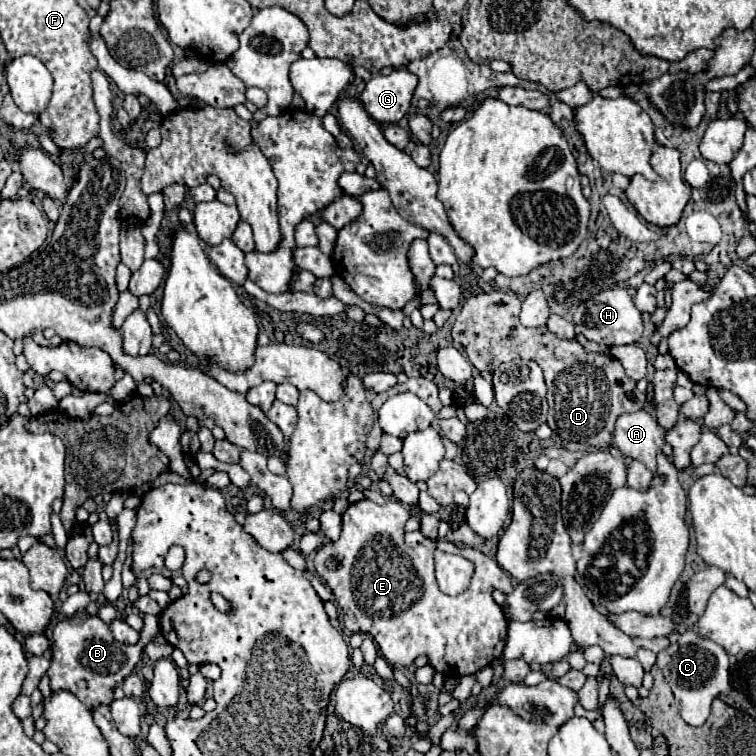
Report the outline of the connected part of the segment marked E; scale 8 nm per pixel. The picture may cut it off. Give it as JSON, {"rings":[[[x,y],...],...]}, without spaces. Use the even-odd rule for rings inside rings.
{"rings":[[[387,497],[383,505],[373,503],[371,499],[351,503],[343,513],[343,531],[339,541],[325,543],[315,553],[315,571],[331,587],[337,605],[343,609],[343,625],[349,631],[369,633],[379,645],[383,657],[391,665],[411,665],[419,655],[429,655],[433,669],[441,671],[447,677],[463,677],[477,673],[479,669],[491,665],[495,659],[501,657],[507,639],[507,621],[503,609],[493,601],[493,587],[507,595],[511,593],[513,583],[505,575],[505,571],[497,565],[497,561],[483,555],[479,549],[457,547],[449,541],[435,541],[428,538],[425,538],[419,547],[407,547],[403,537],[405,537],[405,523],[409,517],[411,517],[409,507],[403,505],[401,501],[395,501],[393,497]],[[439,548],[444,552],[463,555],[475,565],[469,589],[457,597],[449,597],[441,593],[437,587],[433,554]],[[331,559],[339,563],[335,569],[327,567],[327,561]]]}

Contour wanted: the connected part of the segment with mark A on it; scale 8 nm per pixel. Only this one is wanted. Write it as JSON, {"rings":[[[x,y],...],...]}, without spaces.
{"rings":[[[645,409],[619,415],[613,431],[613,445],[627,457],[639,459],[651,471],[655,471],[657,451],[671,457],[671,447],[665,443],[665,433],[659,429],[655,417]]]}

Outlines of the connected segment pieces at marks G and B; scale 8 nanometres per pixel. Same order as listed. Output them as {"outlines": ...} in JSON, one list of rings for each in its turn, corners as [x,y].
{"outlines":[[[[395,69],[391,75],[377,75],[365,85],[361,103],[375,121],[397,123],[409,111],[415,85],[417,77],[407,69]]],[[[81,615],[77,617],[65,617],[61,621],[55,623],[53,627],[53,639],[51,639],[51,667],[47,671],[49,683],[51,683],[51,691],[71,691],[75,697],[79,697],[87,709],[97,709],[99,705],[111,705],[113,703],[113,691],[115,687],[135,671],[137,663],[141,661],[141,653],[143,653],[143,645],[123,645],[117,643],[109,625],[99,619],[97,615]]]]}

